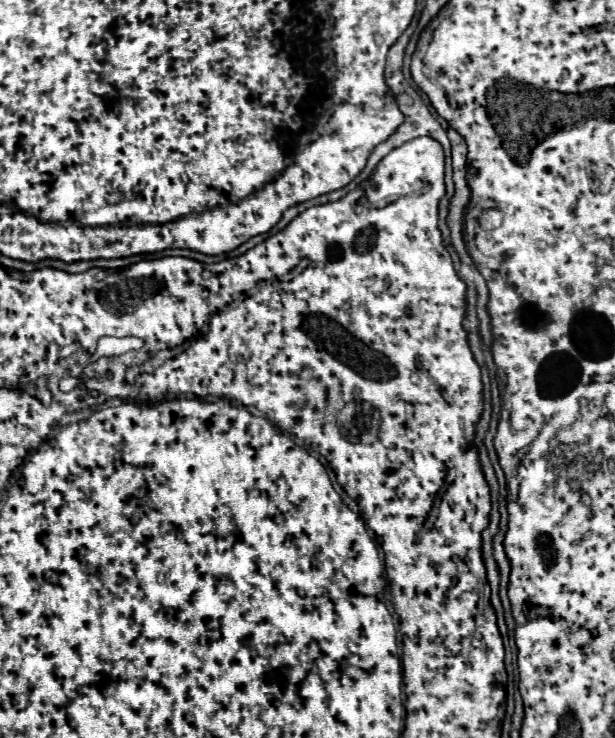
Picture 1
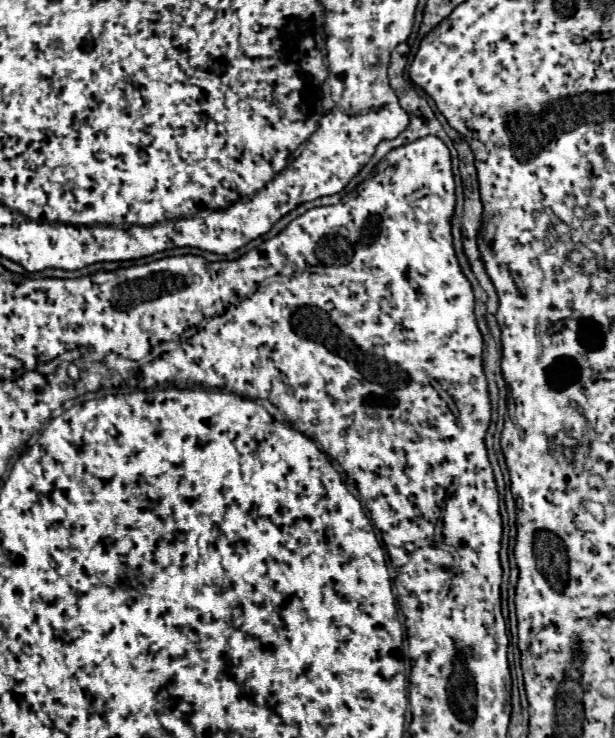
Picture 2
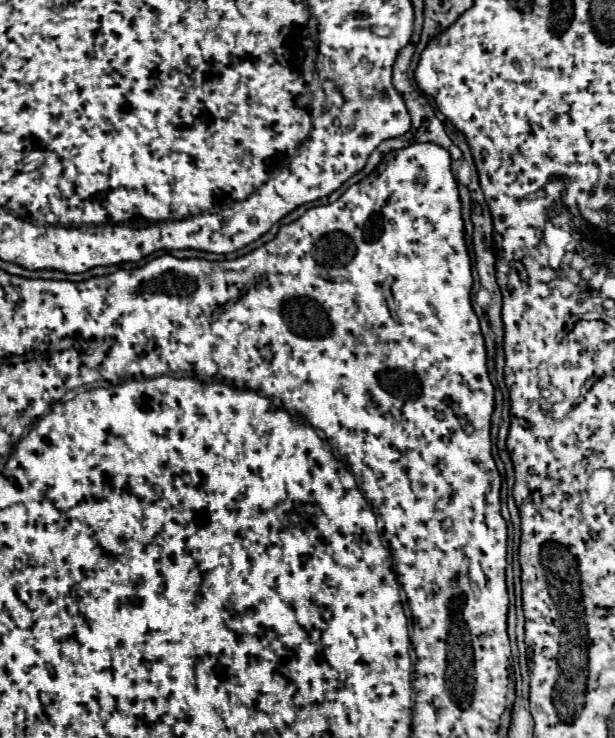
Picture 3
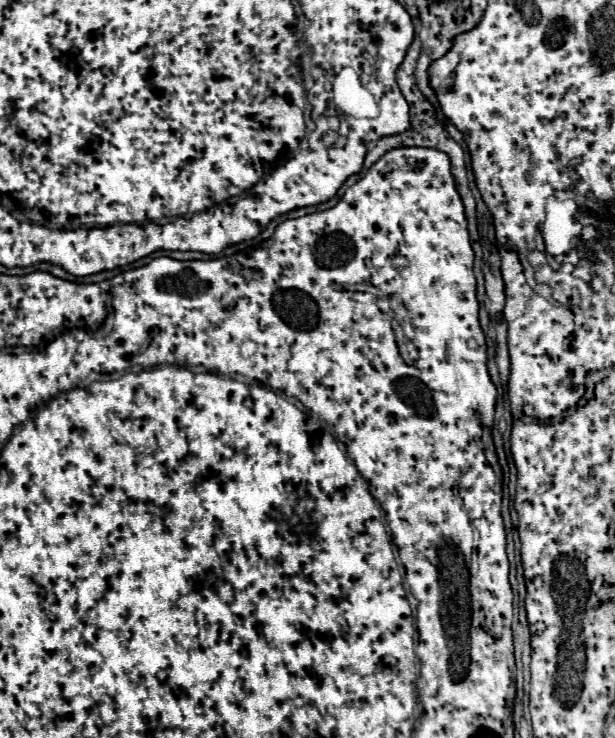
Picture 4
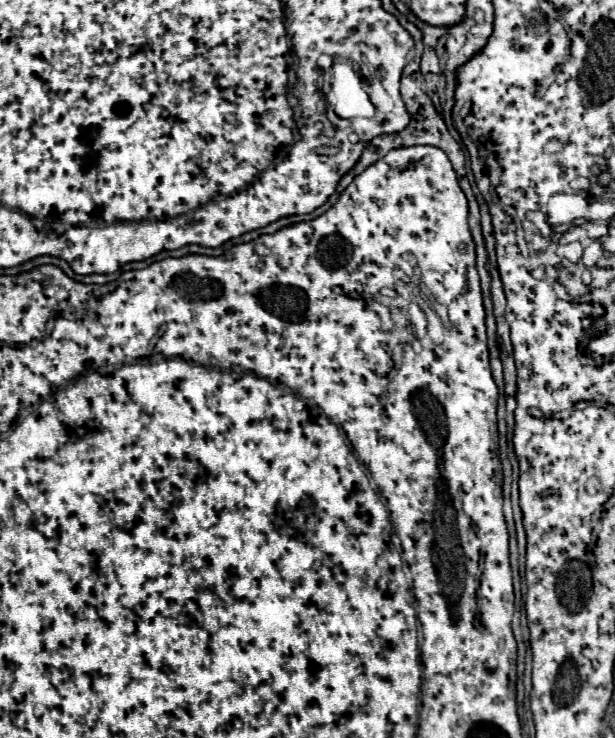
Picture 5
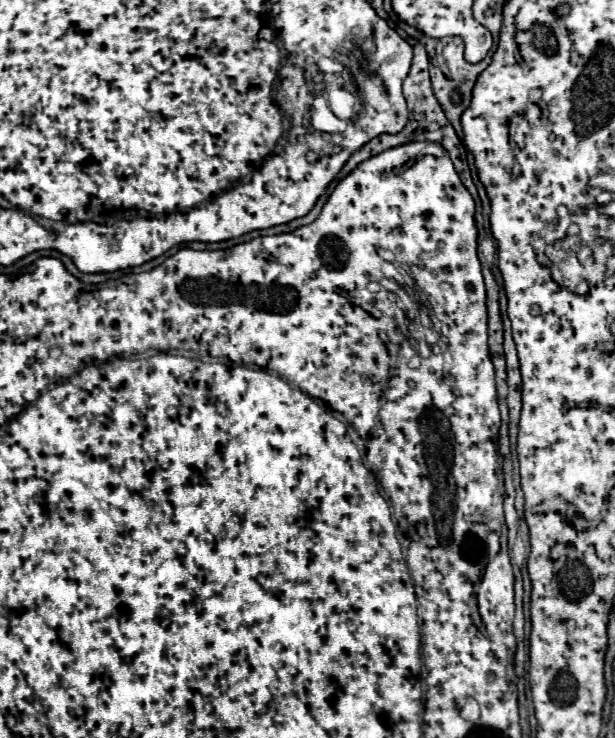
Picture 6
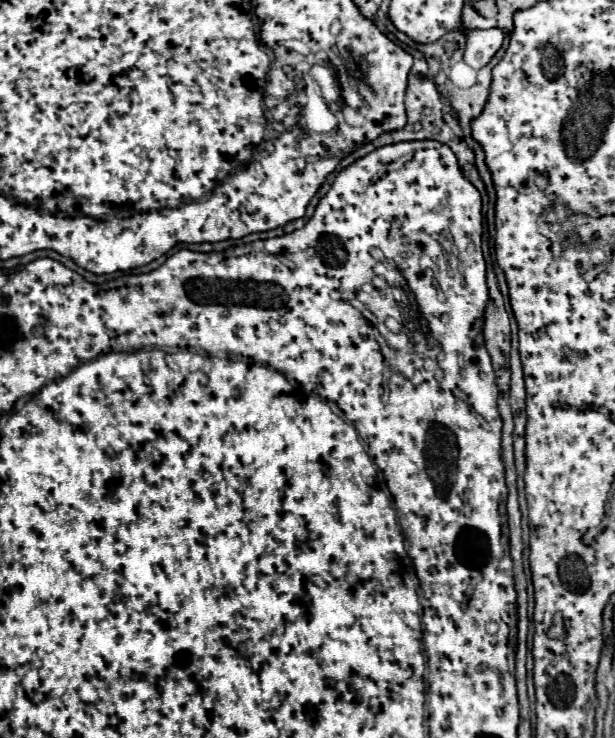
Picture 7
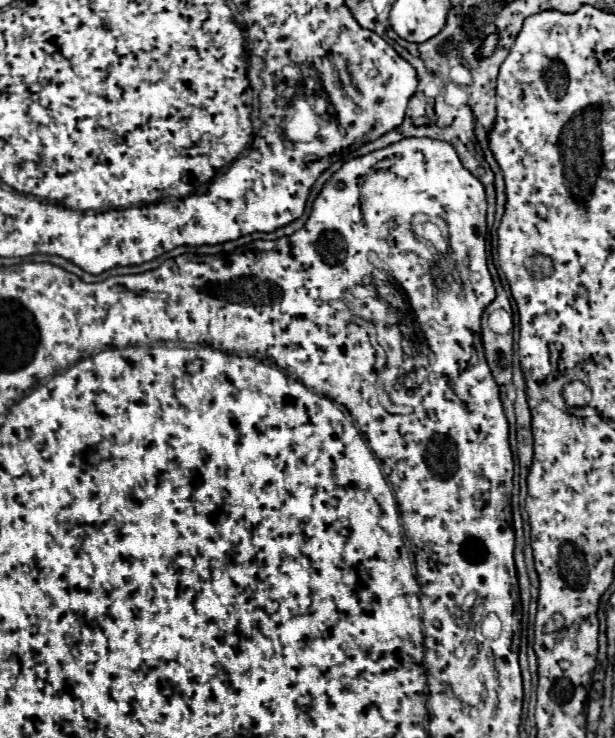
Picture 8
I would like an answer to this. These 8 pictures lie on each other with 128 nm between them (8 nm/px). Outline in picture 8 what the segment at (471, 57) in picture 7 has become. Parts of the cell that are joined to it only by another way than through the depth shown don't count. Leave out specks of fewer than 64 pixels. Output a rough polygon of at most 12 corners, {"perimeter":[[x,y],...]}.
{"perimeter":[[488,34],[478,46],[478,60],[498,50],[498,34]]}

